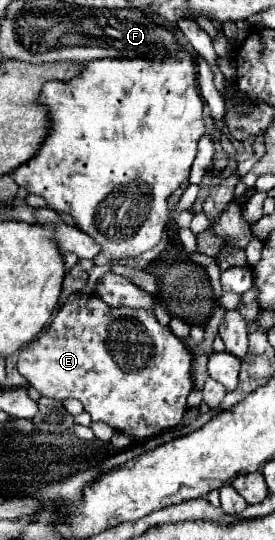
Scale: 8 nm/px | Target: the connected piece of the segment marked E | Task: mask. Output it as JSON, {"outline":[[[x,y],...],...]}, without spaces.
{"outline":[[[70,294],[66,304],[60,308],[58,316],[52,320],[52,324],[44,330],[44,334],[40,338],[36,338],[36,342],[28,344],[20,356],[18,356],[18,372],[42,394],[54,400],[66,400],[66,398],[76,398],[84,404],[84,410],[92,416],[94,422],[104,422],[110,424],[112,428],[132,434],[138,440],[146,440],[152,438],[164,430],[176,428],[184,416],[186,410],[186,396],[192,390],[192,376],[190,376],[190,368],[192,368],[192,356],[186,350],[186,346],[182,344],[180,338],[176,338],[170,330],[162,328],[156,320],[156,316],[150,310],[132,310],[132,308],[110,308],[102,298],[98,298],[96,294]]]}

